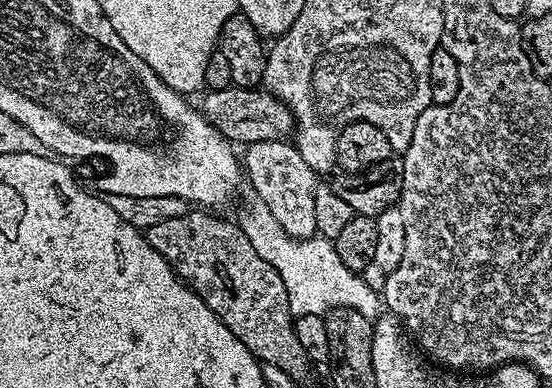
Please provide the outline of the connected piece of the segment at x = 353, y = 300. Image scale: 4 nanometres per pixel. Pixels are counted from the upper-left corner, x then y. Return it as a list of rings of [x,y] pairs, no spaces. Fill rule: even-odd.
[[[253,191],[247,194],[246,210],[243,211],[242,218],[237,220],[237,224],[244,231],[244,235],[248,235],[248,243],[256,247],[256,255],[260,255],[260,259],[265,259],[267,263],[272,263],[280,279],[284,279],[284,291],[288,291],[288,307],[293,317],[326,315],[331,311],[344,309],[354,309],[371,319],[379,316],[380,297],[375,286],[373,289],[362,273],[354,273],[344,267],[340,255],[336,255],[336,247],[331,238],[315,235],[307,240],[297,241],[295,237],[289,237],[280,227],[280,223],[276,223],[272,211],[264,207],[258,194]]]

